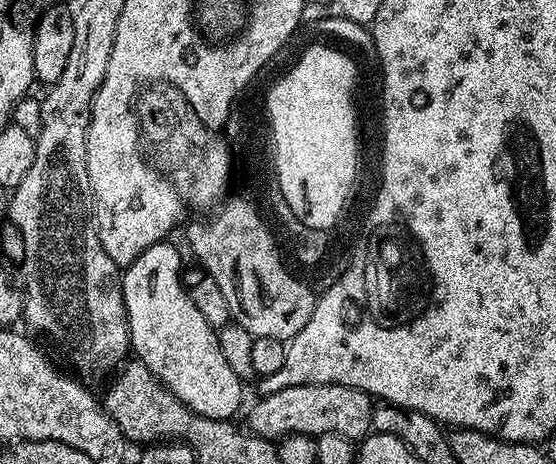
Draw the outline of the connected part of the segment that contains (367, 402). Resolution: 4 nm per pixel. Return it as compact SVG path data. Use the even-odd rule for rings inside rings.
M323 384L322 386L296 386L283 388L274 394L256 399L249 414L248 429L262 438L280 440L286 434L338 434L344 438L360 440L373 430L374 399L359 388Z

